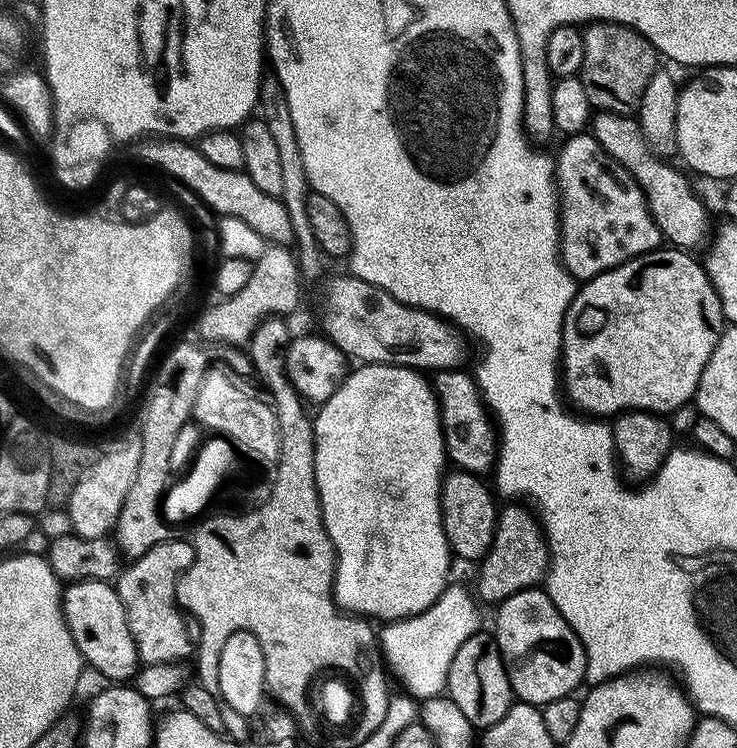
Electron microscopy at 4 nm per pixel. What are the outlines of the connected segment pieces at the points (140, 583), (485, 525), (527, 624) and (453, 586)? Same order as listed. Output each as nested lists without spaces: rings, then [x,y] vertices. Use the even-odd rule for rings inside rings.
[[[166,539],[146,550],[146,554],[135,557],[129,563],[132,565],[129,568],[127,565],[115,581],[116,593],[120,595],[120,601],[126,610],[130,634],[134,634],[141,661],[145,665],[172,662],[180,658],[176,656],[188,656],[191,652],[193,655],[194,640],[193,637],[192,640],[188,637],[188,628],[184,625],[185,613],[176,603],[176,583],[194,562],[195,553],[191,539]]]
[[[452,470],[445,475],[444,483],[440,485],[440,509],[444,533],[449,548],[459,559],[461,556],[464,560],[479,562],[483,560],[494,542],[498,503],[496,504],[497,497],[493,489],[489,485],[488,489],[484,482],[472,472]]]
[[[539,587],[524,588],[510,598],[500,601],[495,612],[496,632],[494,631],[494,639],[500,648],[504,665],[508,671],[512,695],[517,701],[543,706],[554,702],[554,698],[573,695],[577,691],[575,688],[579,684],[585,683],[586,658],[582,642],[574,634],[574,630],[566,622],[566,618],[562,618],[558,606],[554,606],[547,591],[541,590]]]
[[[452,582],[437,598],[434,606],[408,616],[405,620],[387,621],[379,629],[380,650],[387,671],[395,679],[396,676],[400,679],[399,687],[405,693],[425,700],[441,695],[447,689],[450,662],[454,662],[454,654],[458,654],[458,649],[462,647],[462,642],[466,642],[466,638],[481,631],[479,607],[481,605],[469,585],[467,588],[464,584]]]

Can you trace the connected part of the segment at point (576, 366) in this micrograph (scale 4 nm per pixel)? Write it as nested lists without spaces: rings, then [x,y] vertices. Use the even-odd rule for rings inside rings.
[[[653,251],[646,256],[637,256],[635,260],[628,260],[625,264],[619,264],[616,268],[611,268],[605,272],[600,272],[592,276],[589,280],[583,281],[573,291],[572,297],[568,299],[568,304],[564,307],[564,313],[558,326],[556,335],[556,350],[554,353],[554,368],[560,373],[553,375],[550,380],[550,388],[554,393],[555,403],[559,409],[570,416],[586,418],[590,421],[600,421],[603,424],[616,421],[624,414],[650,414],[655,418],[668,420],[681,411],[683,404],[687,405],[692,399],[694,384],[698,378],[698,370],[702,370],[702,364],[710,346],[714,342],[718,331],[718,309],[712,295],[708,292],[704,280],[700,277],[700,271],[692,263],[687,255],[675,256],[672,252]]]

